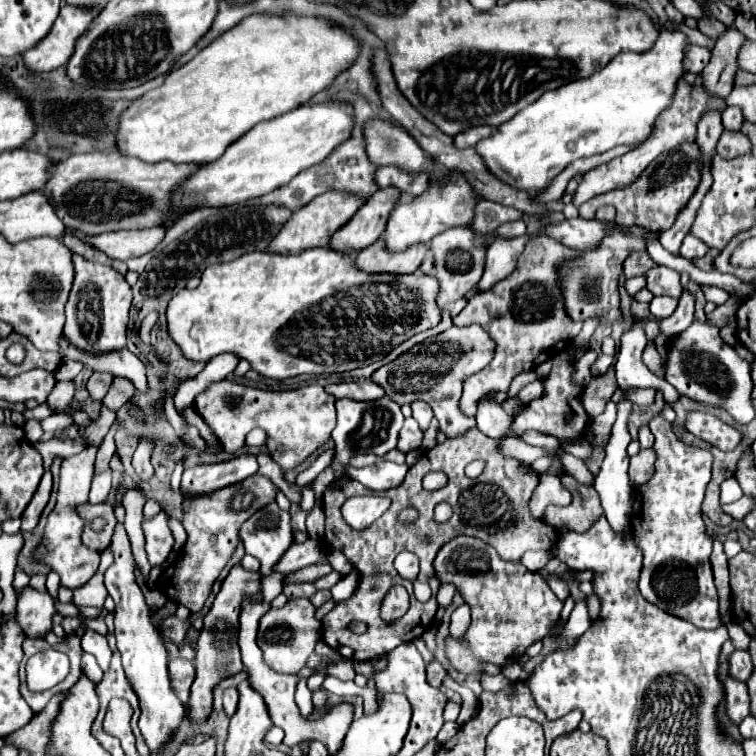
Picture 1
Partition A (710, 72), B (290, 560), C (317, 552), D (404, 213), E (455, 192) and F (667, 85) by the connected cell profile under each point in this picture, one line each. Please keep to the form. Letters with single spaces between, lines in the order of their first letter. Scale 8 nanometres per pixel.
A
B C
D E
F

